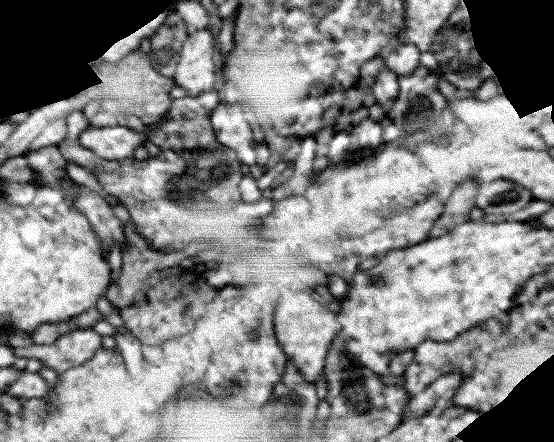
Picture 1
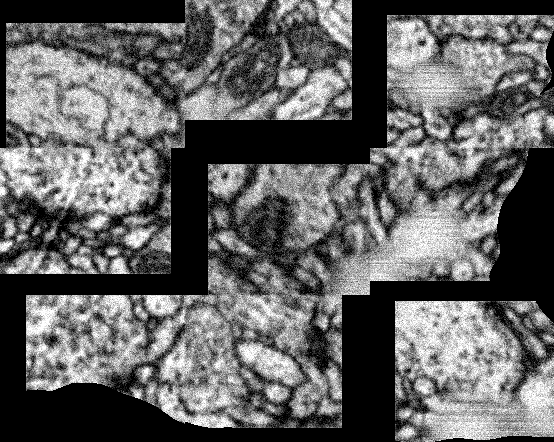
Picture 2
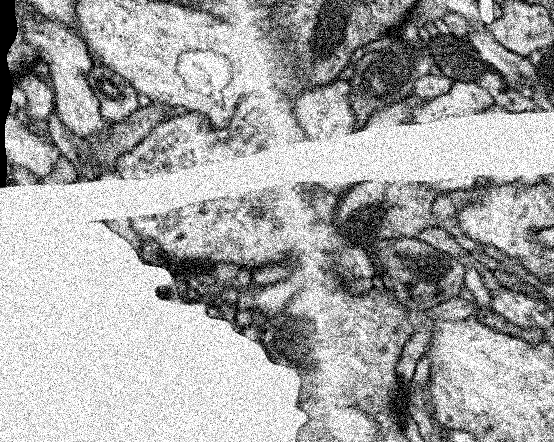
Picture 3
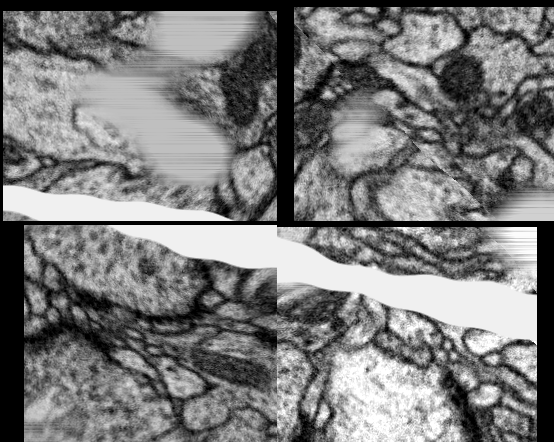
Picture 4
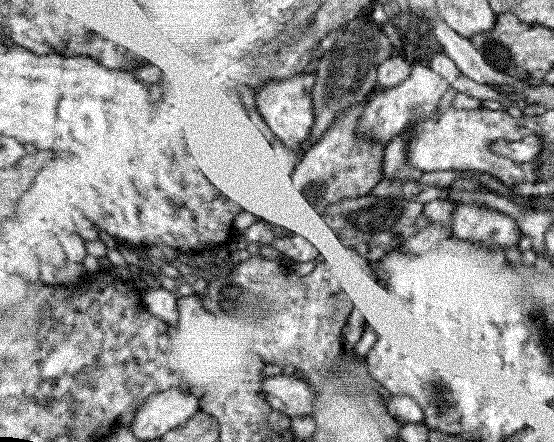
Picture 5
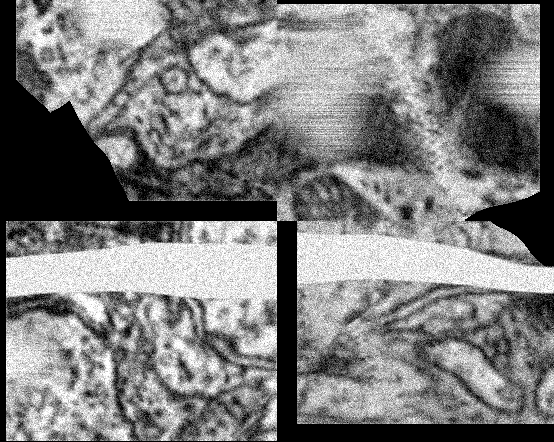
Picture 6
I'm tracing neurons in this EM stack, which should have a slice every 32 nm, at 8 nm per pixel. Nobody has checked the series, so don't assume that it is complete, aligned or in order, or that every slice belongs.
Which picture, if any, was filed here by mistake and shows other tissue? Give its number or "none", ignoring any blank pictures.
6

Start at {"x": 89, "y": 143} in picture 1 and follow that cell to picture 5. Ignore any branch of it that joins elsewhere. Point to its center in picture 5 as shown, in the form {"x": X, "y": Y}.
{"x": 293, "y": 396}

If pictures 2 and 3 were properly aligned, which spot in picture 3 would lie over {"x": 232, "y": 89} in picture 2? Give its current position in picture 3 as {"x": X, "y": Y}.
{"x": 370, "y": 86}

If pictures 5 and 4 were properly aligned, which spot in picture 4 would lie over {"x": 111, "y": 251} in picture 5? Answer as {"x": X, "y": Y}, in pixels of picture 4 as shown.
{"x": 73, "y": 304}

